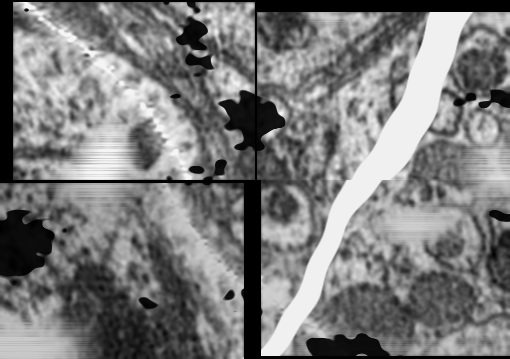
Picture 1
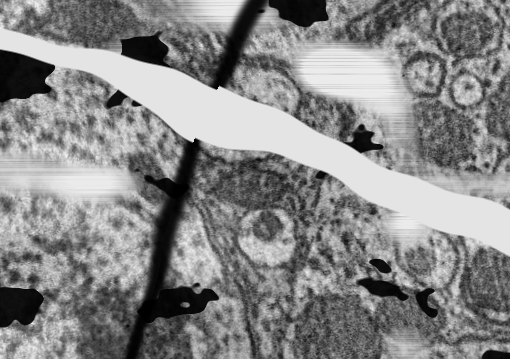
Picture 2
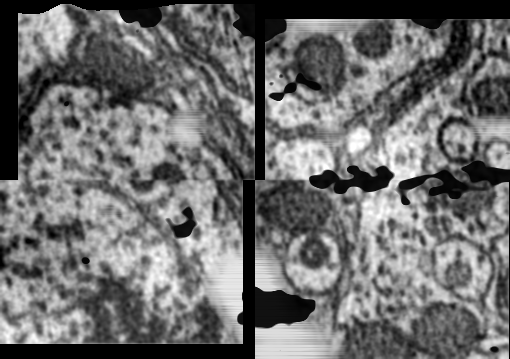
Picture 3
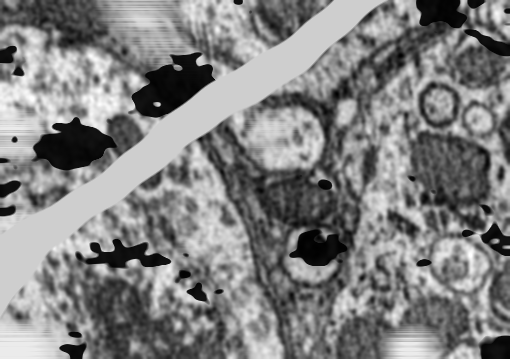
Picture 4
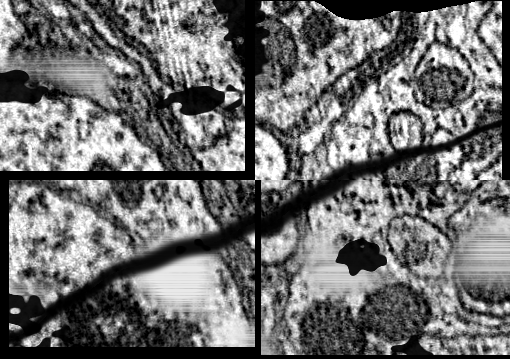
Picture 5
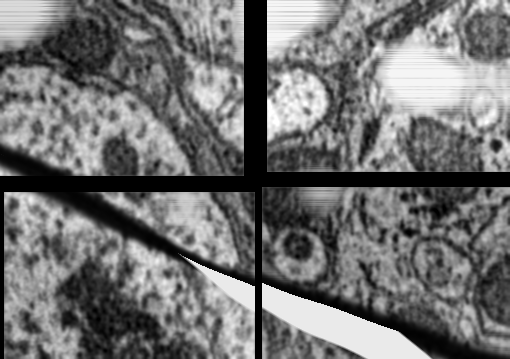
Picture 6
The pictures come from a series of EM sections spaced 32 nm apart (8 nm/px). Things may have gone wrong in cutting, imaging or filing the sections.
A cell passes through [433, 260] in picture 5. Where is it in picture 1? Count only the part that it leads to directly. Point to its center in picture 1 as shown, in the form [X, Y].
[453, 237]

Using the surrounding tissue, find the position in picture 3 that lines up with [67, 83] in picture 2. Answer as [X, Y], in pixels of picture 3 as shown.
[89, 108]

